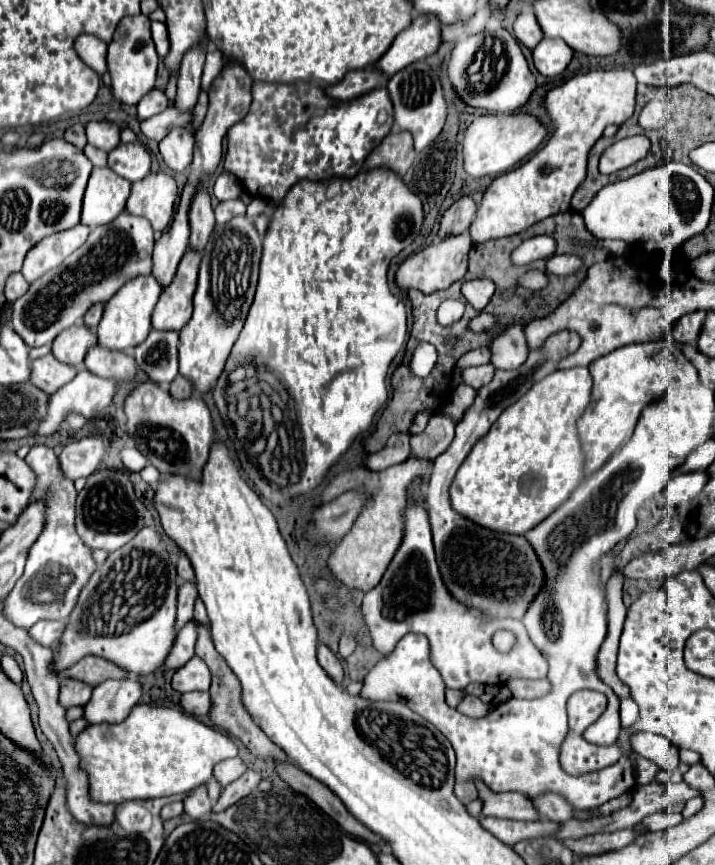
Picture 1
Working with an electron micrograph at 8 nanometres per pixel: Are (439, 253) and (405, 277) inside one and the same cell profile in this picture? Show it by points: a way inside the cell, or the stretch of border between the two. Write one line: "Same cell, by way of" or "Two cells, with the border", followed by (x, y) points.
Same cell, by way of (426, 271)

